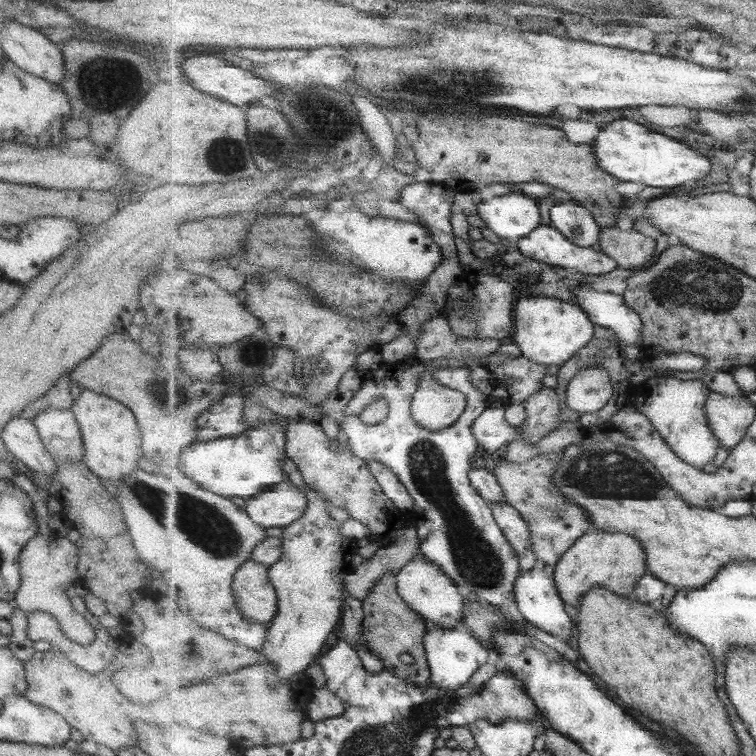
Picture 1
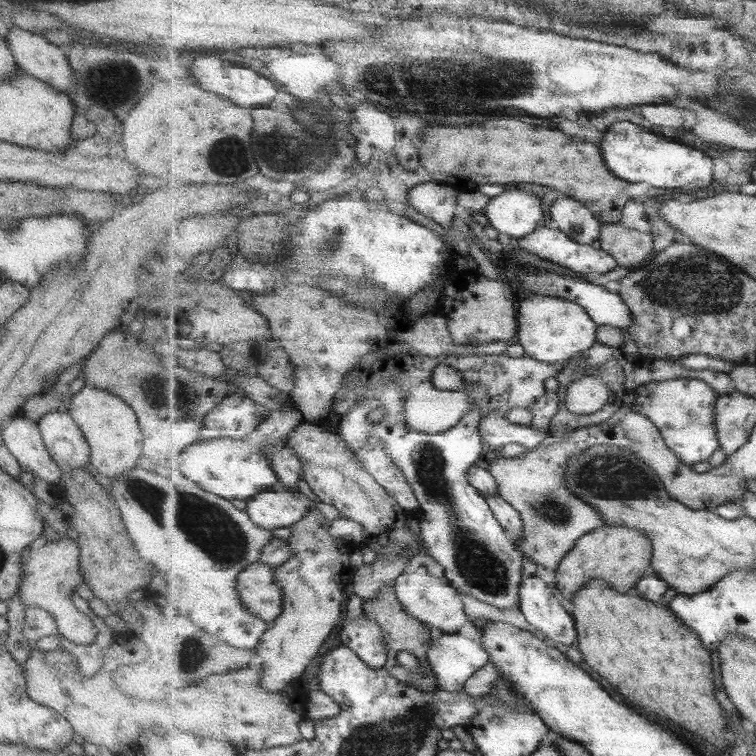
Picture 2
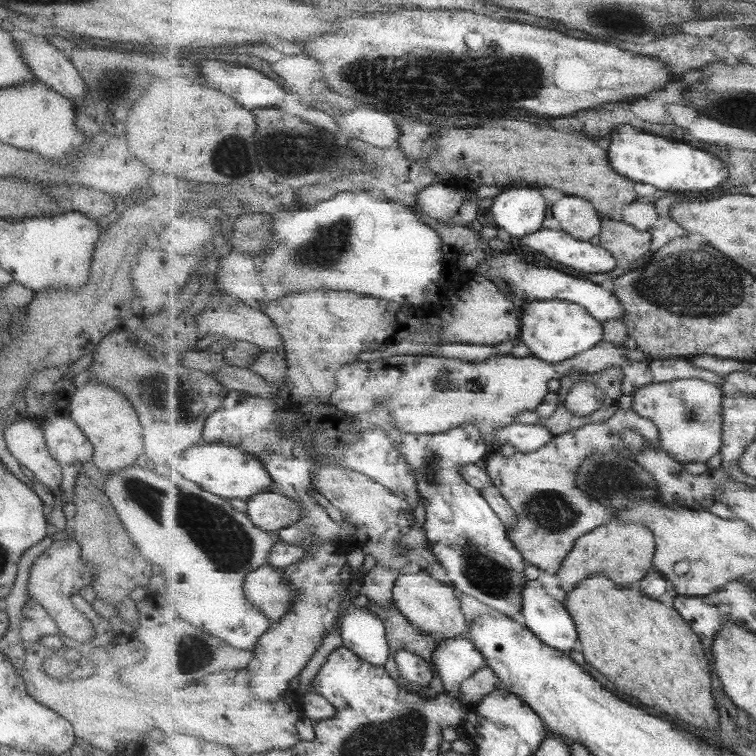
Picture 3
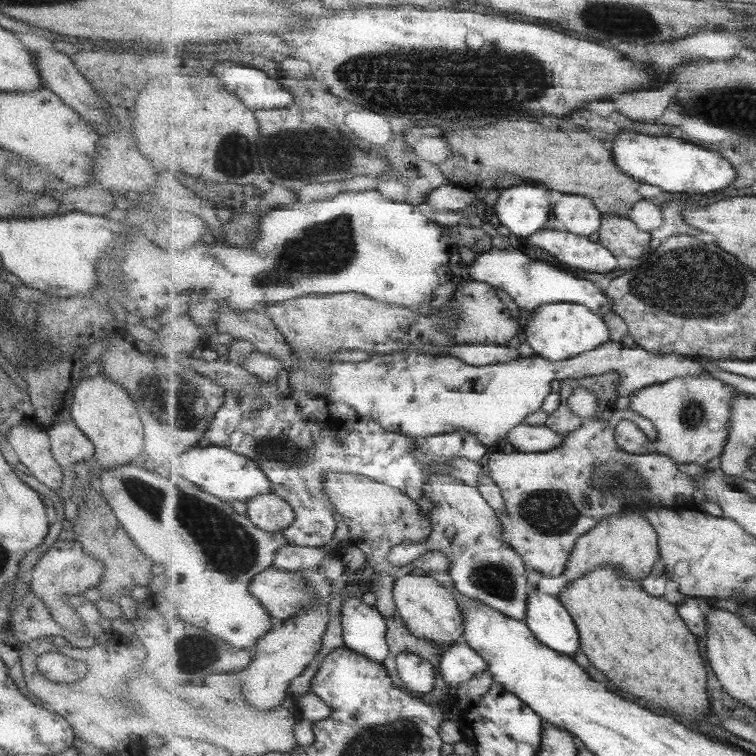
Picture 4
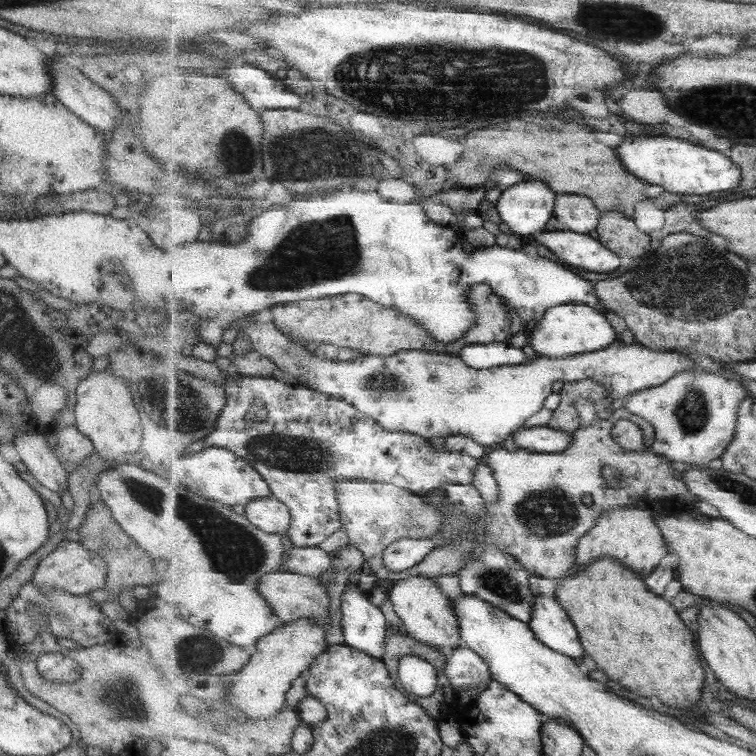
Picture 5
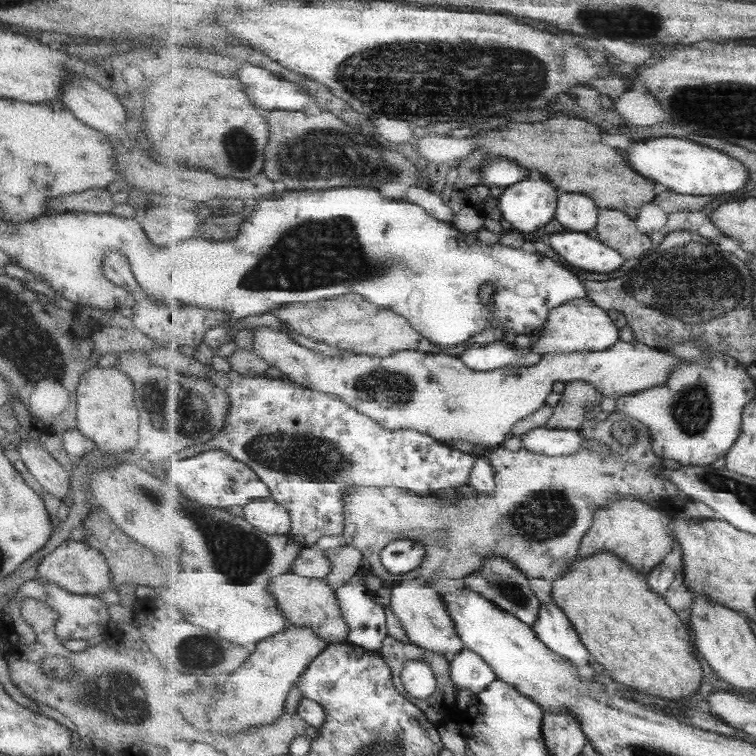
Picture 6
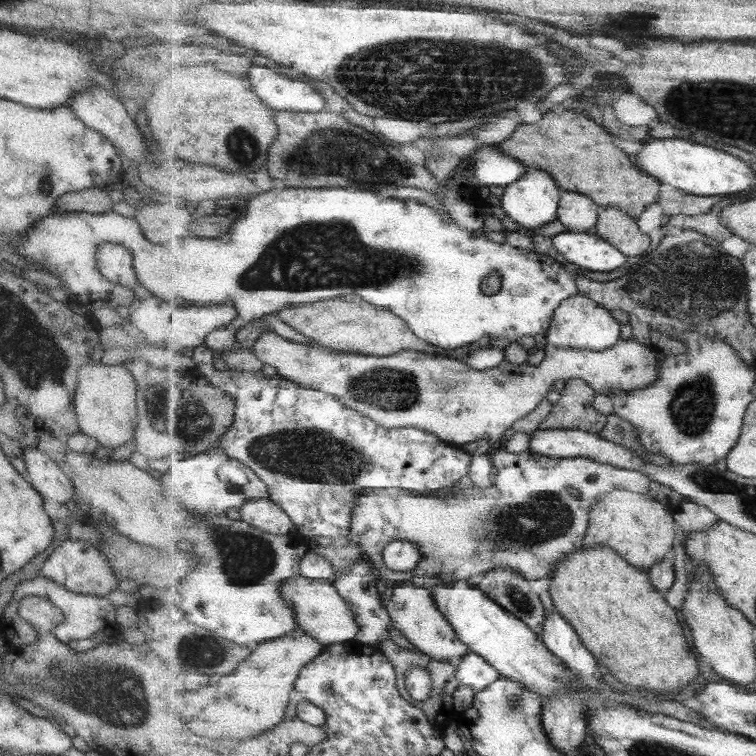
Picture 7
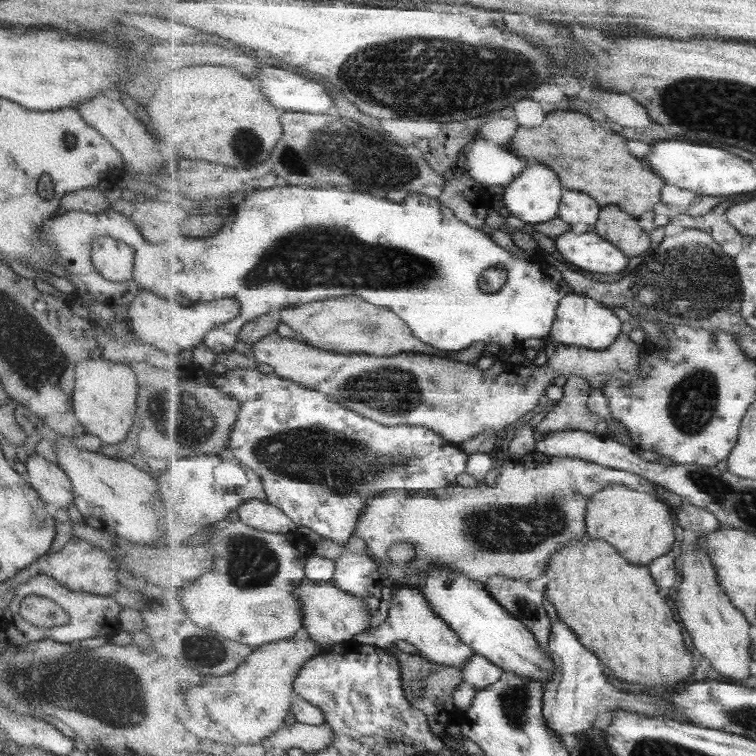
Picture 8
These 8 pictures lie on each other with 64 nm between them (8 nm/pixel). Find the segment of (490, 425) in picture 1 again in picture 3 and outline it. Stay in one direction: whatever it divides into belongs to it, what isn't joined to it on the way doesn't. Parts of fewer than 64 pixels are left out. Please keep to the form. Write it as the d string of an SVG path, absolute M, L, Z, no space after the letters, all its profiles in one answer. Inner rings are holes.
M511 423L499 427L494 432L494 442L497 445L509 444L517 450L528 453L543 448L545 444L553 440L553 434L546 426L537 424Z

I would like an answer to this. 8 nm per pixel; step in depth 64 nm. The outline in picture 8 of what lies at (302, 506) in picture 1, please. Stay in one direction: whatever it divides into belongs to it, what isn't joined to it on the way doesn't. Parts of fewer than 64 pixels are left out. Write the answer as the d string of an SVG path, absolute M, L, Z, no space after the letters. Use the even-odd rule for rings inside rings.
M259 499L242 504L238 508L237 514L239 514L239 520L250 527L271 531L275 534L287 534L298 527L279 507Z

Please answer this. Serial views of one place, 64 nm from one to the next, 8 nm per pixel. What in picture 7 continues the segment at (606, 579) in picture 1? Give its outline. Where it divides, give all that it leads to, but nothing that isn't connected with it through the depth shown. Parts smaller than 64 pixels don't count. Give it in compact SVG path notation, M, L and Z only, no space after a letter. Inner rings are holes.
M617 490L604 494L597 504L593 505L590 528L587 531L584 548L593 548L599 544L609 546L618 551L639 570L649 571L673 550L677 528L680 524L663 503L650 498L646 494Z

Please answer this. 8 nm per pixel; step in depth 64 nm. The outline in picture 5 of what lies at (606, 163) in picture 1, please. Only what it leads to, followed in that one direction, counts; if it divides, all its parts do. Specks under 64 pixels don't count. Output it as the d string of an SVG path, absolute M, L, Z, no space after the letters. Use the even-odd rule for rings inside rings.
M627 136L617 148L623 166L637 178L662 186L671 194L713 194L721 190L737 188L741 182L741 168L725 154L709 150L687 140L667 138L667 136Z

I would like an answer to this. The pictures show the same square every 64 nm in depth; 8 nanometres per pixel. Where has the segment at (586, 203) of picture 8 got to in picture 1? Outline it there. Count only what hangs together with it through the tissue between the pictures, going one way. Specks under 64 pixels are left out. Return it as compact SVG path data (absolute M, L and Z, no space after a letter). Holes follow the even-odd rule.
M557 202L551 209L551 224L571 242L587 247L600 244L602 228L585 206Z

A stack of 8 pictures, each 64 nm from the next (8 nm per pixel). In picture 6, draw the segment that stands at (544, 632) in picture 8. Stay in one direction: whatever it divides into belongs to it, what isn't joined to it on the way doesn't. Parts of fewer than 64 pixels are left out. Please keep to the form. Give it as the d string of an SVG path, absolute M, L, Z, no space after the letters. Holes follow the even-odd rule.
M487 557L476 573L470 574L465 578L464 586L469 590L482 594L497 606L502 607L503 610L514 614L523 623L534 627L535 622L539 620L542 602L531 590L529 579L515 563L509 562L506 558Z

